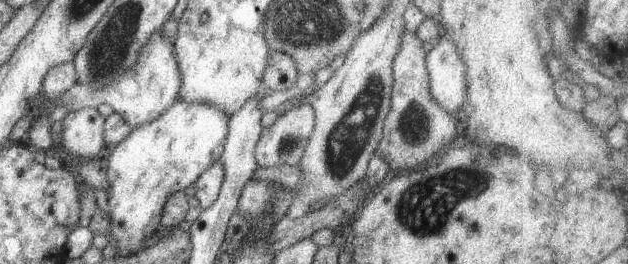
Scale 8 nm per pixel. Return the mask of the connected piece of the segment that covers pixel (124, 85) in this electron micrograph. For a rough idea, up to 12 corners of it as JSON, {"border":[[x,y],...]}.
{"border":[[159,29],[103,89],[31,99],[32,117],[106,104],[133,130],[178,99],[175,43]]}

